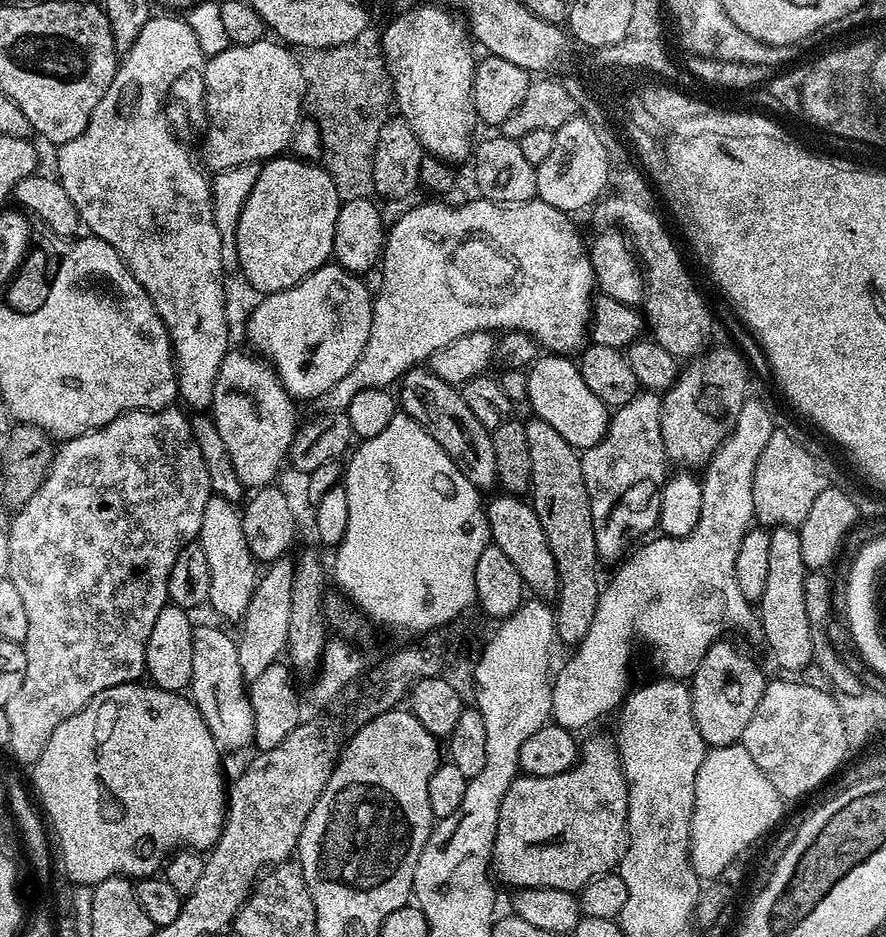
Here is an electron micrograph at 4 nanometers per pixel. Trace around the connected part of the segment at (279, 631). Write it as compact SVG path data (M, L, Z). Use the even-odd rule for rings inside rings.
M281 558L269 563L259 577L250 606L239 625L238 659L245 681L251 682L266 670L266 666L277 663L285 655L290 630L290 590L294 582L294 564L291 559Z

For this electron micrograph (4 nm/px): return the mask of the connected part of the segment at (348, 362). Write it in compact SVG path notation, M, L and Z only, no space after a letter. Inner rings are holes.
M329 262L298 282L298 286L281 292L269 292L257 299L260 301L256 309L249 314L248 340L253 344L251 347L274 365L280 385L297 401L314 402L318 394L326 394L334 382L342 382L342 378L354 370L354 362L362 358L362 350L366 350L366 338L370 338L374 292L360 280L363 279L357 273L348 272L340 264Z

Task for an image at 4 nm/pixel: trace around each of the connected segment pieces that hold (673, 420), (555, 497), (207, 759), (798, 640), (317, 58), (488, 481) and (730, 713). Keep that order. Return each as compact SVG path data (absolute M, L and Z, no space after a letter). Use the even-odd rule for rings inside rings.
M709 347L700 355L689 359L679 369L679 376L673 382L672 387L663 393L660 402L660 425L662 426L662 442L673 465L684 470L700 470L718 450L718 446L728 436L730 421L742 410L748 388L748 368L744 360L739 356L737 349Z
M532 418L524 424L526 446L528 447L528 470L530 473L530 503L538 514L538 522L542 522L542 531L546 534L546 546L550 546L550 554L554 556L554 566L558 570L558 586L554 597L554 615L556 618L555 639L569 646L575 646L586 638L586 630L590 630L590 622L594 622L594 610L598 610L598 598L602 580L596 577L596 535L594 534L594 518L590 514L590 494L586 490L586 482L582 474L580 452L552 429L547 422Z
M148 682L110 686L110 690L102 690L102 694L94 694L90 702L78 714L66 718L62 726L50 734L50 742L36 759L32 772L32 784L36 787L39 807L54 833L55 843L60 843L58 860L64 863L64 872L76 886L95 886L106 878L127 876L129 878L155 877L163 869L167 859L177 850L210 850L218 842L224 829L224 813L226 811L226 780L220 769L222 748L211 736L206 722L187 695L179 692L167 692Z
M776 526L770 531L770 559L766 562L766 590L762 590L762 598L758 601L758 624L764 631L764 640L776 659L780 668L785 668L785 673L799 674L806 665L813 663L814 642L810 630L810 618L806 618L806 590L804 578L806 569L802 562L802 542L800 533L792 526Z
M372 28L363 31L358 37L354 38L353 42L348 42L344 46L338 47L306 47L301 49L299 55L300 65L303 68L304 80L308 84L308 91L306 93L306 100L309 107L316 108L318 114L314 117L315 123L320 134L321 157L324 167L331 175L332 181L335 184L335 189L338 190L339 198L342 202L354 201L362 197L371 197L376 190L375 185L375 171L378 155L378 136L381 134L381 126L385 121L391 117L394 108L394 88L391 83L391 76L387 69L387 60L384 57L384 51L380 44L379 33Z
M424 366L405 372L399 381L399 388L398 402L403 413L414 418L442 446L458 470L466 475L466 480L481 492L487 492L492 486L494 488L498 477L491 431L467 409L459 389Z
M721 638L712 644L710 650L706 650L698 670L690 677L694 722L709 749L725 748L728 744L739 741L750 722L750 718L754 715L755 708L758 707L758 698L762 698L762 690L766 683L766 676L760 673L755 658L742 645L735 644L734 641L728 639Z

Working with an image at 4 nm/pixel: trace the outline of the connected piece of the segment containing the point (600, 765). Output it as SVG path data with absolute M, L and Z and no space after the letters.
M592 736L583 741L576 764L562 774L553 776L517 775L516 780L506 790L506 798L502 798L502 806L498 810L498 830L496 831L496 847L494 849L494 872L504 880L520 880L520 888L553 888L579 893L596 876L605 876L607 872L619 869L620 860L628 849L628 783L622 770L620 752L616 749L615 739L609 736Z

